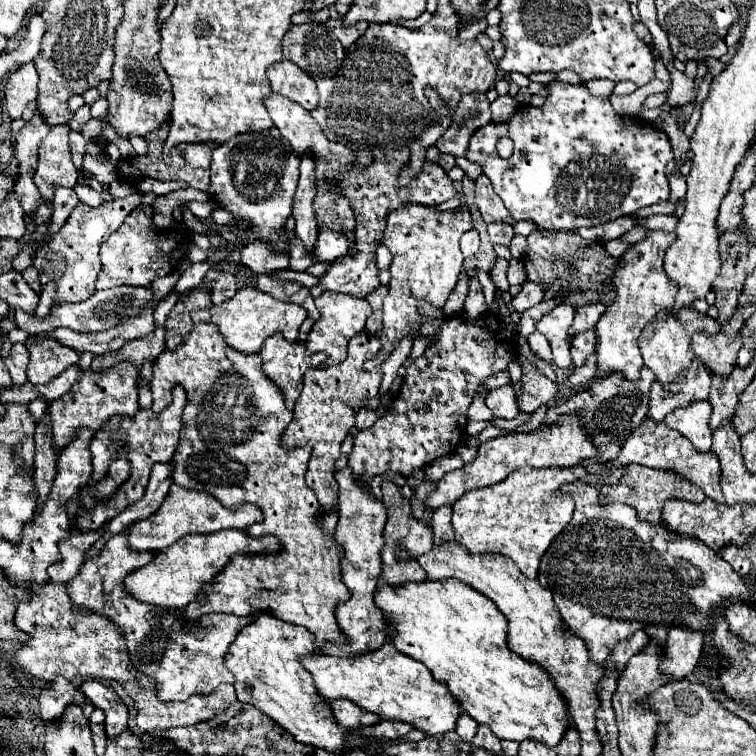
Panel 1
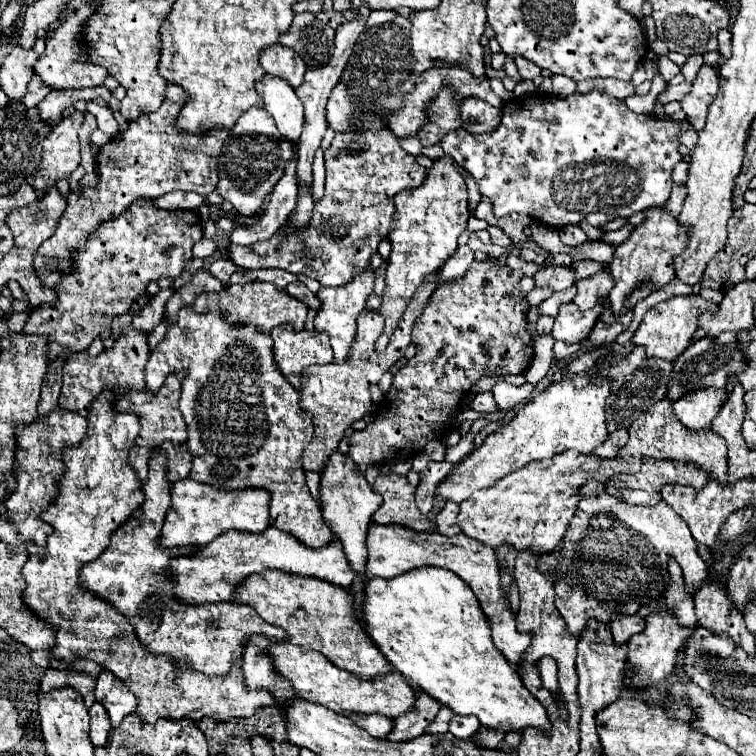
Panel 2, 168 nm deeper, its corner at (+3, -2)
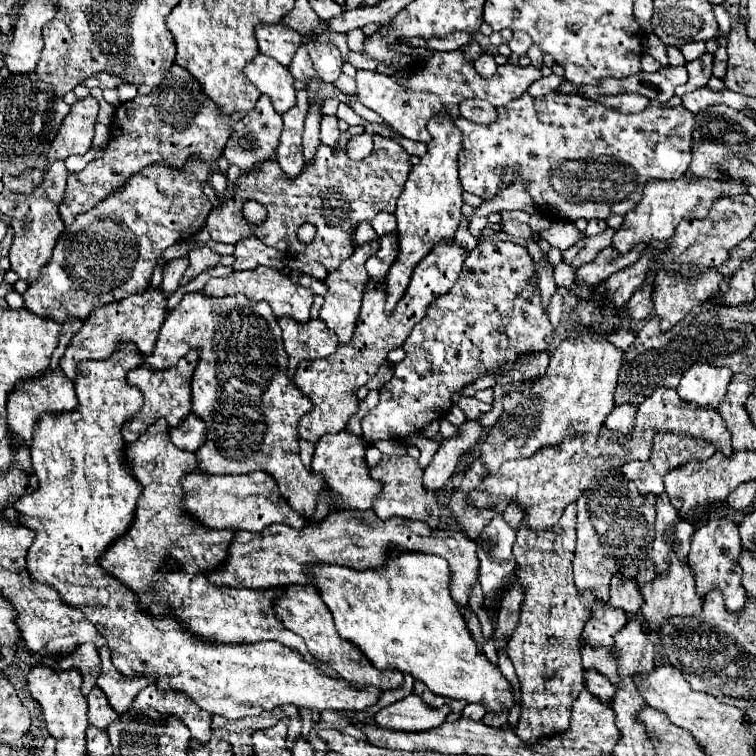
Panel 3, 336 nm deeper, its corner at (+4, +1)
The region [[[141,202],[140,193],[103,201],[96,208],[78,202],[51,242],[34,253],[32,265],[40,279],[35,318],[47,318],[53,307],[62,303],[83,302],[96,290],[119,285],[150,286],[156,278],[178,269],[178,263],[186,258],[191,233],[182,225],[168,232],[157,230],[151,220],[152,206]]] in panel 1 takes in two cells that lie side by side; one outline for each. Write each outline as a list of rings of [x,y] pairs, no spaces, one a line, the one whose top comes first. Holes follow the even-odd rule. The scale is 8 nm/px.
[[[140,193],[126,198],[114,198],[111,202],[103,201],[96,208],[78,202],[69,219],[63,223],[59,232],[52,236],[51,242],[34,253],[32,265],[38,271],[40,279],[39,303],[34,313],[35,318],[43,320],[57,305],[83,302],[93,296],[102,265],[102,243],[119,229],[127,215],[140,206],[141,202]]]
[[[140,203],[140,206],[137,206],[135,210],[132,210],[132,212],[129,215],[127,215],[127,218],[125,218],[125,221],[123,222],[123,224],[119,226],[119,229],[115,230],[115,232],[113,232],[113,234],[111,234],[111,236],[109,236],[107,240],[104,240],[100,248],[100,257],[101,257],[102,265],[95,284],[96,290],[109,289],[119,285],[141,285],[144,287],[150,286],[150,284],[152,284],[152,282],[154,282],[156,278],[161,278],[162,276],[167,276],[167,274],[169,273],[173,273],[173,270],[178,269],[178,265],[179,265],[178,263],[182,262],[181,260],[183,258],[186,258],[187,249],[192,239],[191,233],[189,233],[189,231],[187,231],[187,229],[182,225],[177,225],[175,228],[173,228],[168,232],[167,231],[162,232],[160,230],[157,230],[154,227],[154,224],[153,224],[154,222],[151,220],[153,218],[152,211],[153,211],[153,208],[151,205]]]

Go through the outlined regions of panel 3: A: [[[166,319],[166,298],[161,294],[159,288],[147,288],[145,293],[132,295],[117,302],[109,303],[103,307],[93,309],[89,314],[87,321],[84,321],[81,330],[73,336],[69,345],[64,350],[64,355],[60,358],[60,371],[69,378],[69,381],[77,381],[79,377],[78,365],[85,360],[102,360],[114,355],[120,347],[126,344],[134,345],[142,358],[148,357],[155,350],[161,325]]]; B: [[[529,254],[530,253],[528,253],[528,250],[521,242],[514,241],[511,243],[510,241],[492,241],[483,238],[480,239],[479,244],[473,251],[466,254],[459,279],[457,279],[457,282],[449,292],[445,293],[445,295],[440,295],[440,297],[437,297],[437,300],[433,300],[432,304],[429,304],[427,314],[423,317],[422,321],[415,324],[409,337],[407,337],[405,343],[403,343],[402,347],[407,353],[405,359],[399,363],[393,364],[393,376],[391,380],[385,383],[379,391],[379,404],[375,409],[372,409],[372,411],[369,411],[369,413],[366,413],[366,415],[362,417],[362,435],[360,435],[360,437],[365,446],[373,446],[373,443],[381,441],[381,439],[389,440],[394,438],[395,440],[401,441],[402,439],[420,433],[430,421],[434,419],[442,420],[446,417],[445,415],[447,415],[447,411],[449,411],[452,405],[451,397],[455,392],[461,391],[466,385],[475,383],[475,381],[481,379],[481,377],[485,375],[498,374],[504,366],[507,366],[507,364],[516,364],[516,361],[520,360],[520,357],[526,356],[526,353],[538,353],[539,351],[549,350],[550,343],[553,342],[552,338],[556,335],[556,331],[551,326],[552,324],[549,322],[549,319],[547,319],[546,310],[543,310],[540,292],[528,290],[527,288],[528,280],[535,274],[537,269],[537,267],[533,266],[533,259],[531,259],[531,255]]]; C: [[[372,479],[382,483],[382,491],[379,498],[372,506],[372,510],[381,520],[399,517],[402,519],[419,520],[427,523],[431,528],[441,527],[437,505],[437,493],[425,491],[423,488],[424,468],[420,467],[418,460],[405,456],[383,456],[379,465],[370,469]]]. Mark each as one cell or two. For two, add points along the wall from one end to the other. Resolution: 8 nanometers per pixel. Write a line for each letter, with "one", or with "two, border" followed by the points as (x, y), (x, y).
A: one
B: one
C: one

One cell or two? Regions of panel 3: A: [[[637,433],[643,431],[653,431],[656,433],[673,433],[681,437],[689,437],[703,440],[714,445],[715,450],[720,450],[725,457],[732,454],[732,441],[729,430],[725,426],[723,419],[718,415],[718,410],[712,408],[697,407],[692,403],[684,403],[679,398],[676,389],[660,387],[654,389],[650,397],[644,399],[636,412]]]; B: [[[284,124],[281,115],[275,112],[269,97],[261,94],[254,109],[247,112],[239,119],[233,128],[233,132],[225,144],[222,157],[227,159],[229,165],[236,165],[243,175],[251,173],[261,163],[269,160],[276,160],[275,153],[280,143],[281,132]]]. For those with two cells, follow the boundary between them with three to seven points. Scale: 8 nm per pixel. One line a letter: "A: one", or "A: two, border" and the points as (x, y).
A: one
B: one

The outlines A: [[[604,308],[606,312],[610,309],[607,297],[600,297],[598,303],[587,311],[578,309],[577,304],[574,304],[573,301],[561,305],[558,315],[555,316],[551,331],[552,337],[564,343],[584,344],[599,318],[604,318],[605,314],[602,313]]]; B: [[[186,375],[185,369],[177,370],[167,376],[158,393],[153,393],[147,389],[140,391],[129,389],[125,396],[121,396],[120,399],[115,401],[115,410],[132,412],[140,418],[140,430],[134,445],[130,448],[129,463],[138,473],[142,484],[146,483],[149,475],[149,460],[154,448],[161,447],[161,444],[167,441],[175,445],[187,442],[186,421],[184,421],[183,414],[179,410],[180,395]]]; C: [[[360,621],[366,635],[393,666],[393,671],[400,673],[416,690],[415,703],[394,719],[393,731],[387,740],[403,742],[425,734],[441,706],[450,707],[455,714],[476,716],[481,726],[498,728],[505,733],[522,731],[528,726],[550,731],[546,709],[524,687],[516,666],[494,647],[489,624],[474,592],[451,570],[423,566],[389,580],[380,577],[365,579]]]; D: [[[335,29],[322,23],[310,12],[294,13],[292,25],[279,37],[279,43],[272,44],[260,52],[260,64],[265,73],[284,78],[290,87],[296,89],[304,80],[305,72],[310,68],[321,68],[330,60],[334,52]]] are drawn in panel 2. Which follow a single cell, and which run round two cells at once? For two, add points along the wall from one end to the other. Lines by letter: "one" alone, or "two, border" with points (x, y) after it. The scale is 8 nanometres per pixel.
A: one
B: one
C: two, border (416, 690), (424, 691), (442, 705)
D: two, border (279, 43), (295, 50), (301, 56), (307, 68)

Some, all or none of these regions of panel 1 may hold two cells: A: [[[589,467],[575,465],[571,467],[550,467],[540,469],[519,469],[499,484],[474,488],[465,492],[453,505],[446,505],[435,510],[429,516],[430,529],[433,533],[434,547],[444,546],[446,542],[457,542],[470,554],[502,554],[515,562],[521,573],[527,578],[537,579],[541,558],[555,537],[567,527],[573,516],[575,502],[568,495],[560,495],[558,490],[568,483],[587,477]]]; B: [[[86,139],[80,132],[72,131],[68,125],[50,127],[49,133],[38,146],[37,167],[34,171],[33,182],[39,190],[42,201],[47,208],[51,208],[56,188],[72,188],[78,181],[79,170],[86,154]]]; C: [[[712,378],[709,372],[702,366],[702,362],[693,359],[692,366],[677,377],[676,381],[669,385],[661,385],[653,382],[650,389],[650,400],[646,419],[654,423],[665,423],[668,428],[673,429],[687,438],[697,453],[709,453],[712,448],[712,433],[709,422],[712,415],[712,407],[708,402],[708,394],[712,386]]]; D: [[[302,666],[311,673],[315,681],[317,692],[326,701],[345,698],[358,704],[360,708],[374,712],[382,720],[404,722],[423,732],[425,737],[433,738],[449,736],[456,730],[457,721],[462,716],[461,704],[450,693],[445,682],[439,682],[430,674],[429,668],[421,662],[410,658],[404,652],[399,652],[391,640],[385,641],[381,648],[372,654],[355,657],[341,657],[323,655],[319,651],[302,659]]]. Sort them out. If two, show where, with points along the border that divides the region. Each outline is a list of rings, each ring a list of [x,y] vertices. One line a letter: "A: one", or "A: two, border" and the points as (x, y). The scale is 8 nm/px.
A: two, border (452, 505), (450, 517), (454, 540)
B: two, border (71, 130), (67, 134), (67, 147), (74, 166), (78, 170)
C: two, border (706, 400), (698, 400), (690, 405), (676, 408), (662, 422)
D: one

